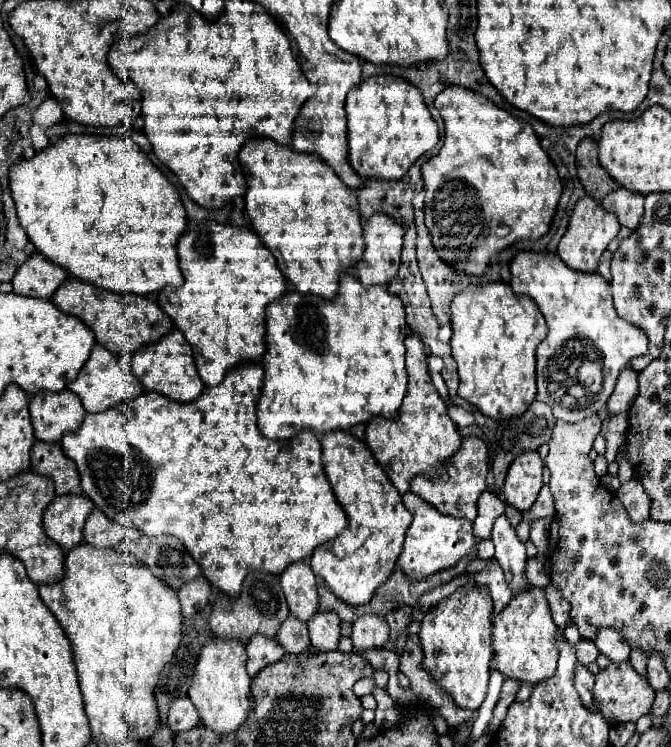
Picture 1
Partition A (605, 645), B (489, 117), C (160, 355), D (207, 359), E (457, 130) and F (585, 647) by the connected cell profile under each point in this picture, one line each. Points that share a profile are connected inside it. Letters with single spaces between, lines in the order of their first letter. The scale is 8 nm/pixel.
A
B E
C
D
F

